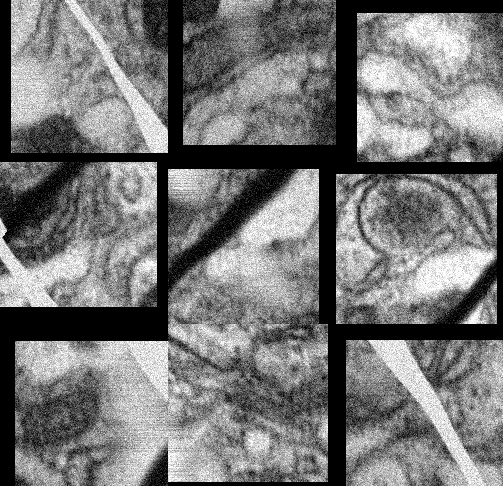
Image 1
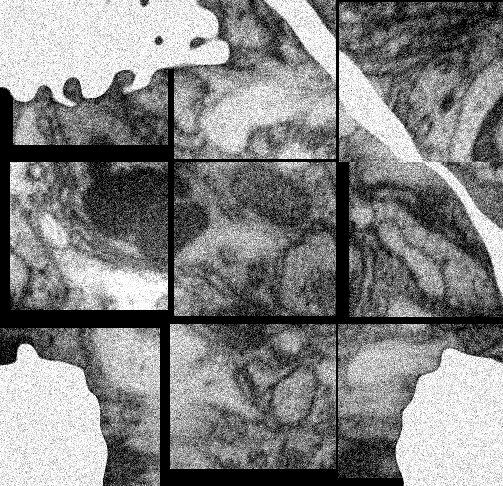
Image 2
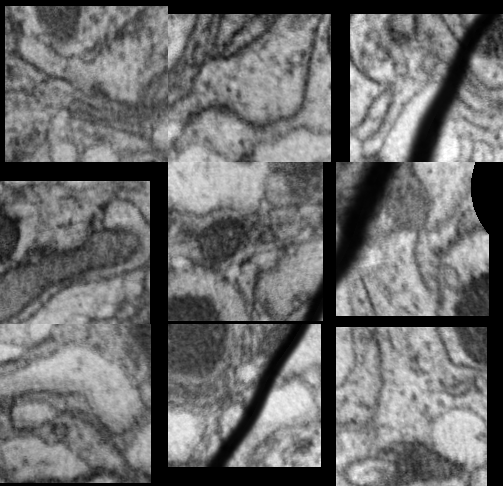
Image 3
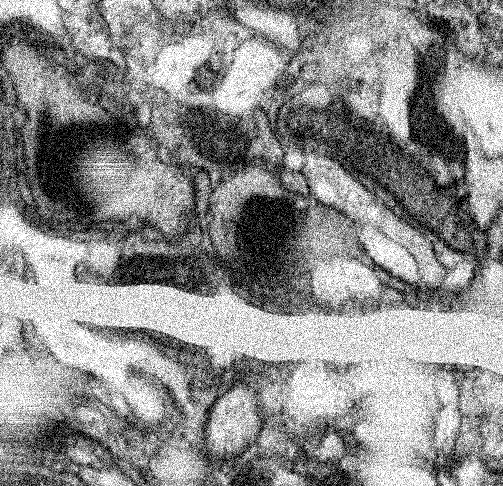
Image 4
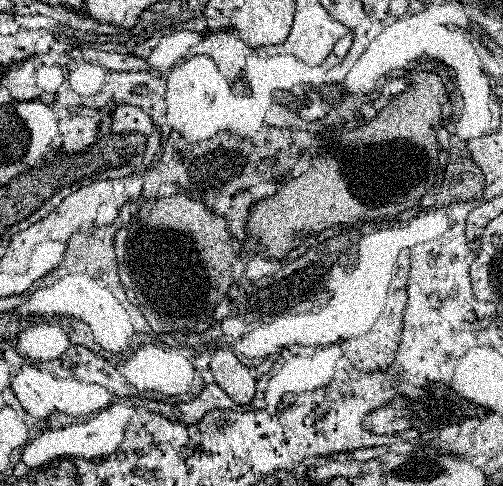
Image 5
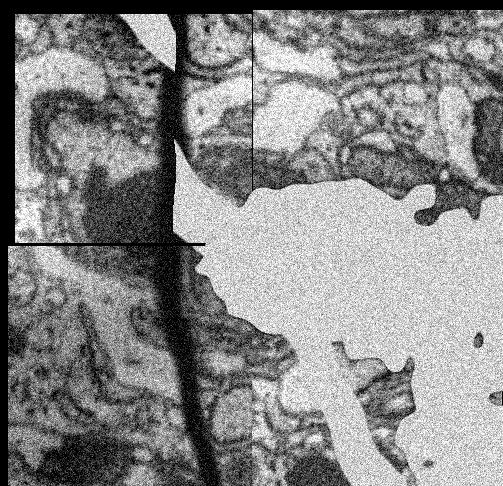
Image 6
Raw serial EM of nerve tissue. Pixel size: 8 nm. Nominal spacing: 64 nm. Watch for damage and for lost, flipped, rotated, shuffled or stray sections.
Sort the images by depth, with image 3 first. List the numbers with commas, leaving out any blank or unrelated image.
3, 5, 1, 4, 6, 2

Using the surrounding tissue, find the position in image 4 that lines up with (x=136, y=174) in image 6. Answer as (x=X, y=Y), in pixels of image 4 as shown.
(x=81, y=118)

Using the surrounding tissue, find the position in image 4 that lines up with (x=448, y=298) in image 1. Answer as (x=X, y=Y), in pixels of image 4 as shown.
(x=28, y=31)

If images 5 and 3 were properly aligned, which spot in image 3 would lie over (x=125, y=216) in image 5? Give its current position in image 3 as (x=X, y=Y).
(x=128, y=310)

